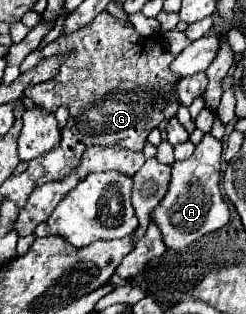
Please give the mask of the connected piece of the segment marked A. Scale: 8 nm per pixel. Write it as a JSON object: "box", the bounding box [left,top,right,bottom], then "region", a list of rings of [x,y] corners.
{"box":[150,135,230,251],"region":[[[206,135],[202,143],[196,145],[196,151],[190,159],[176,161],[176,165],[172,165],[172,181],[168,193],[150,213],[150,219],[160,225],[160,233],[168,249],[182,251],[192,241],[218,231],[228,223],[230,211],[220,193],[220,155],[222,143],[212,135]]]}

